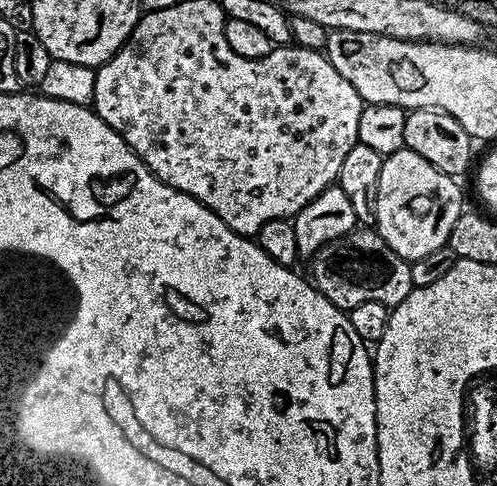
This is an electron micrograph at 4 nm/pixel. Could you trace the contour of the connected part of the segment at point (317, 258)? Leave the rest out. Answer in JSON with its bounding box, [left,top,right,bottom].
[310,227,411,311]

